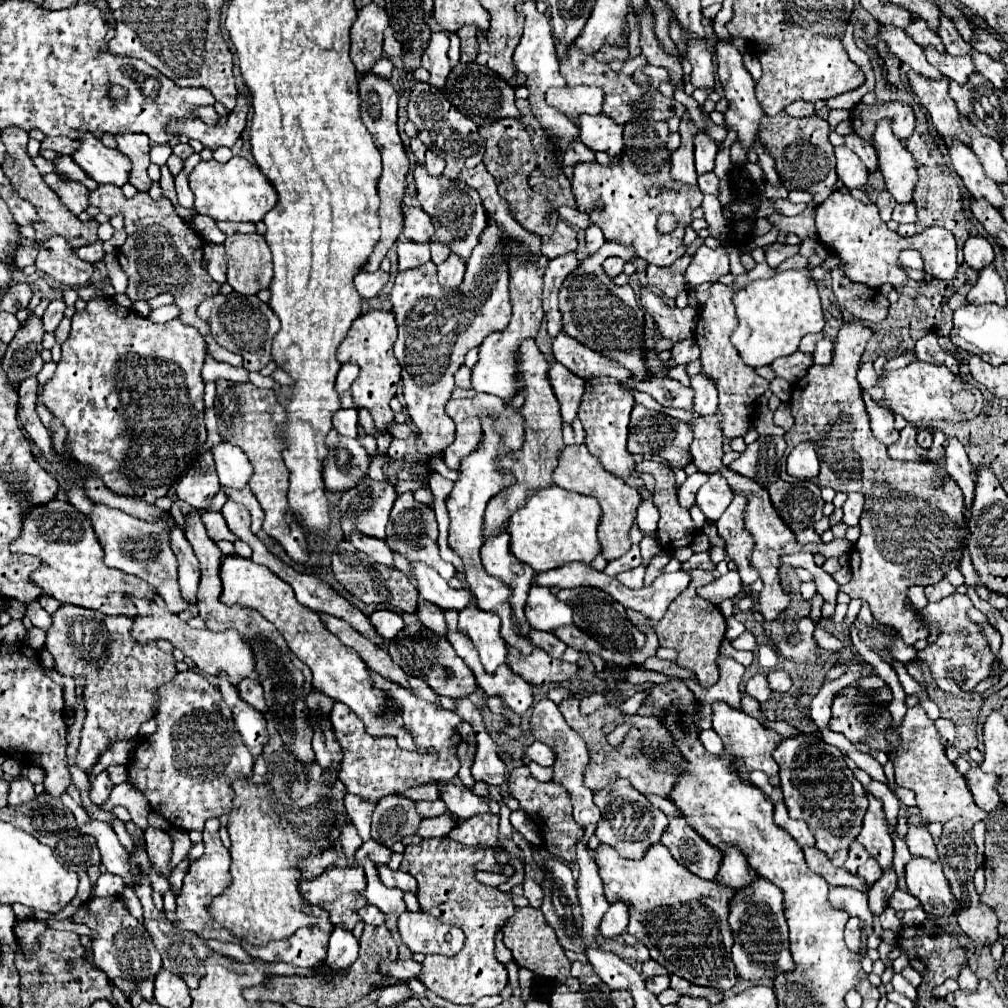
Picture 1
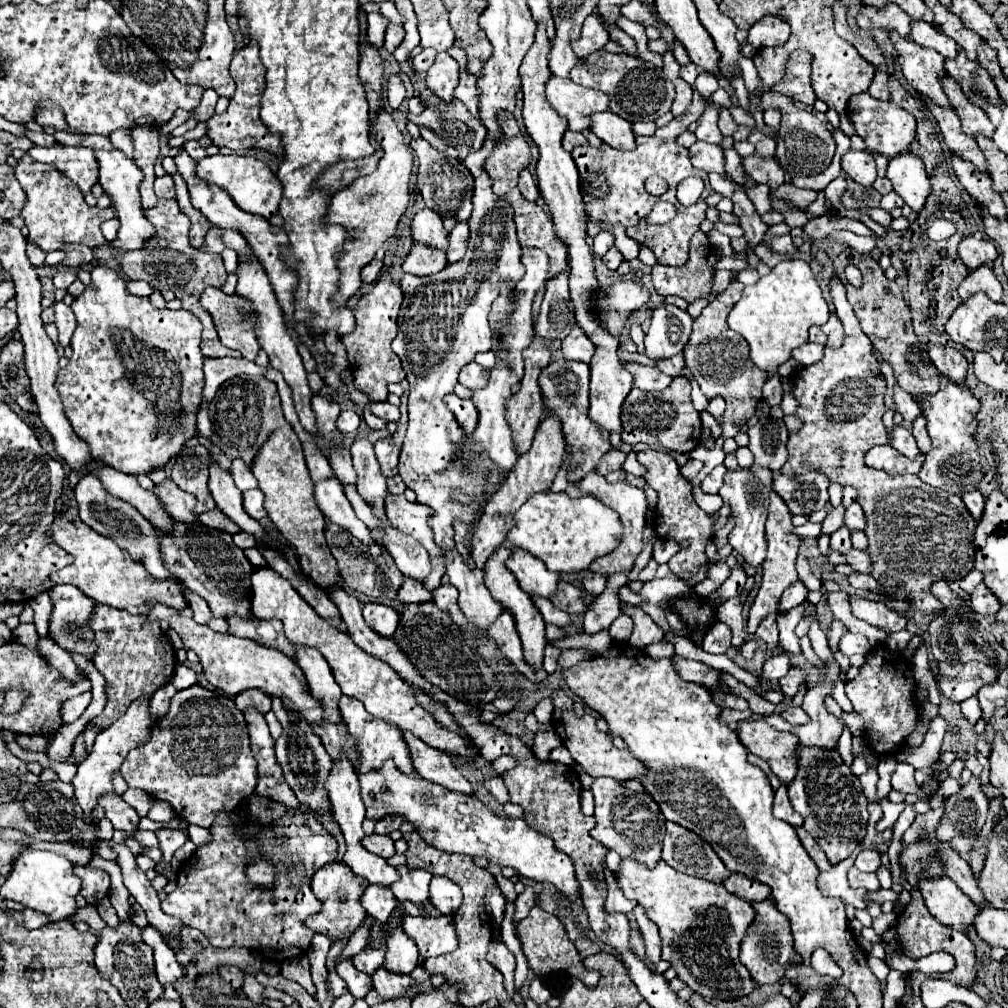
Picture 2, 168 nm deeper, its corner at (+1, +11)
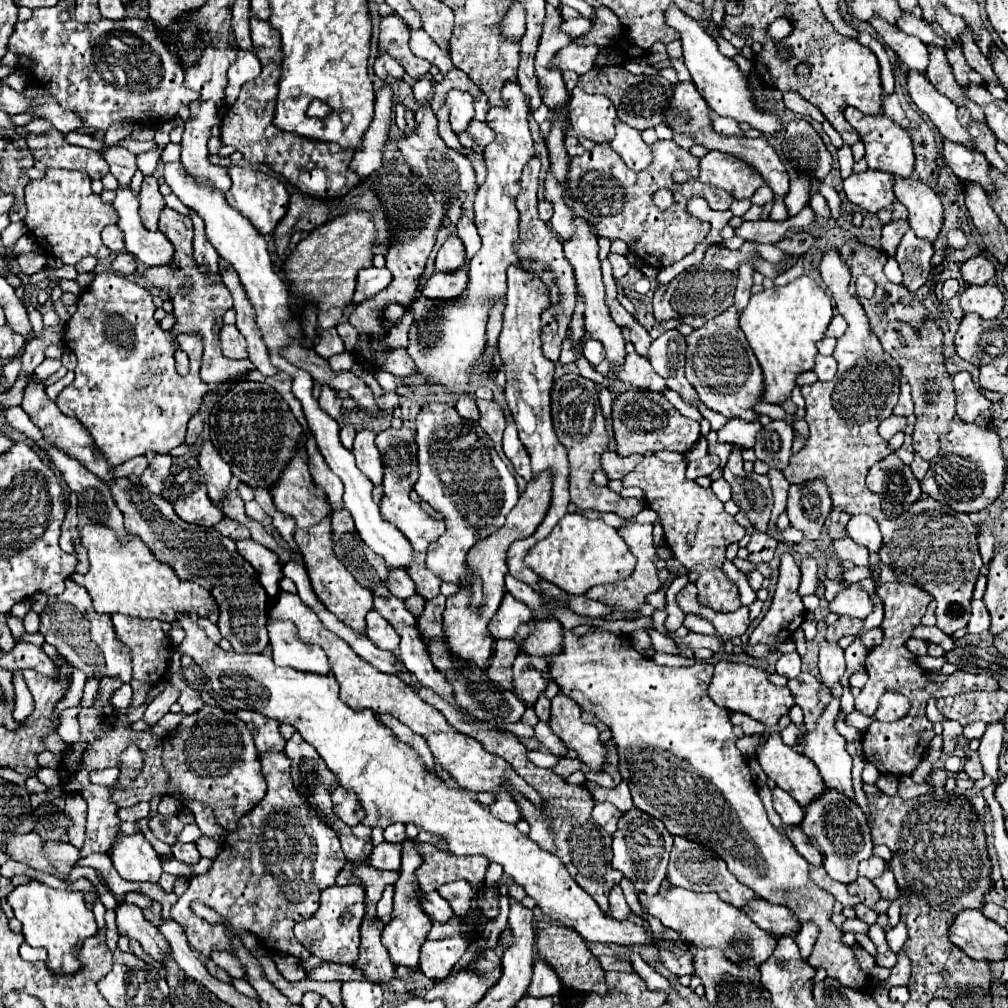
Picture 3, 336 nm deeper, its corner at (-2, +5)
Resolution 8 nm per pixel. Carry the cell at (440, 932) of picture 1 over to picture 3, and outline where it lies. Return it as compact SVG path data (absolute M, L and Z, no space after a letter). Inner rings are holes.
M471 934L445 938L445 940L425 940L421 946L421 972L431 980L443 980L449 976L457 960L465 954L469 942L473 940Z

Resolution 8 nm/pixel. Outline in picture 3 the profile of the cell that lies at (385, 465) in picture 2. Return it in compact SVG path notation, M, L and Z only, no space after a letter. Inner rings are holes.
M405 426L403 428L387 428L377 434L375 446L379 448L381 462L383 462L383 498L381 498L383 520L391 522L397 530L401 530L409 538L411 548L415 550L415 562L411 562L411 566L407 568L407 574L415 582L415 588L419 594L423 594L427 600L435 598L439 594L441 580L435 574L431 574L431 570L427 570L425 554L427 554L427 546L431 542L435 542L445 532L445 524L441 520L431 518L419 504L415 504L409 498L409 492L413 490L413 486L419 478L419 468L415 462L415 454L417 454L415 432Z

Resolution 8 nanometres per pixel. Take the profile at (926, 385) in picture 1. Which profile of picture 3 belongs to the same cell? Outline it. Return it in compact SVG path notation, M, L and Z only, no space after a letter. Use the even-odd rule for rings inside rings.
M955 416L951 420L951 432L941 438L941 450L931 460L931 468L921 482L921 490L955 512L981 512L999 498L1005 484L1005 472L1007 464L1001 454L997 432L961 422Z

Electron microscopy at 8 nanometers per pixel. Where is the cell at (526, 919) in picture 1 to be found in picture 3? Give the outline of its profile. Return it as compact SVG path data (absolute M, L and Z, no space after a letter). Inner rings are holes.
M549 924L545 928L537 930L537 942L535 942L535 954L541 958L547 958L551 968L557 972L561 982L569 988L581 990L581 992L595 992L595 994L607 994L607 984L605 984L605 970L599 964L599 958L591 954L587 948L585 940L571 928L567 926L557 926Z

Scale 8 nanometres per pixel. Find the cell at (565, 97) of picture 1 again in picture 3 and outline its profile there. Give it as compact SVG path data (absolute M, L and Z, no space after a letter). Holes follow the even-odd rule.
M575 88L567 114L577 136L591 138L597 144L611 142L611 138L615 138L617 112L607 96L591 96Z

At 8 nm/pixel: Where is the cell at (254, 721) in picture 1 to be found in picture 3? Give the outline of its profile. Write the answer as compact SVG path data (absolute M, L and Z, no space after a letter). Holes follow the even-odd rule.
M267 752L261 756L261 766L269 786L267 796L247 816L243 816L239 828L225 838L223 850L213 860L211 870L189 882L187 892L173 906L171 916L183 926L191 948L205 956L209 956L211 950L231 952L231 940L225 936L227 926L211 926L191 912L189 904L193 900L201 900L225 916L237 936L243 930L249 930L257 934L265 948L287 952L305 962L311 954L295 938L293 926L315 914L321 890L335 886L335 878L347 858L335 832L323 826L323 820L295 790L289 774L291 760L283 752Z

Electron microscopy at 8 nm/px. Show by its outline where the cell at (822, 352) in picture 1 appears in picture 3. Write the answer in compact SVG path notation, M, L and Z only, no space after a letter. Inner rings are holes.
M835 310L833 312L833 318L831 318L831 324L829 324L829 328L827 328L827 332L825 332L825 336L833 336L833 338L839 338L843 332L847 330L847 322L843 320L843 316Z

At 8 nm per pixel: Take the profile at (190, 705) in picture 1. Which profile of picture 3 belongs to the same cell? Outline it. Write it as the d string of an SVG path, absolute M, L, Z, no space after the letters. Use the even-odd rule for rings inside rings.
M205 704L199 712L185 716L177 730L163 740L163 766L183 798L199 800L213 808L217 822L225 830L237 830L239 818L257 806L267 792L261 774L259 754L255 750L247 724L233 712Z

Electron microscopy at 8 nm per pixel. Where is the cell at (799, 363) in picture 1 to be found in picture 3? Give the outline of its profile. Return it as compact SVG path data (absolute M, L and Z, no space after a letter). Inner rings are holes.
M817 354L813 372L819 376L819 380L831 380L831 378L835 378L835 372L837 372L835 358L833 356L821 356L821 354Z

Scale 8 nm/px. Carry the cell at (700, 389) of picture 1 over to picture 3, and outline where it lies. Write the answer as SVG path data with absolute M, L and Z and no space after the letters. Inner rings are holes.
M731 418L717 434L719 442L741 446L748 449L755 446L755 434L759 432L761 422L745 422L741 418Z

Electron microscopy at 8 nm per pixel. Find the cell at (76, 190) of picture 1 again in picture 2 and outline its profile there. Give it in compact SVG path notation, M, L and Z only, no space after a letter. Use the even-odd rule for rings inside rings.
M56 144L50 148L36 146L28 150L28 154L34 160L44 162L66 174L80 188L82 194L88 194L92 186L98 182L98 164L94 152L88 148L68 148Z

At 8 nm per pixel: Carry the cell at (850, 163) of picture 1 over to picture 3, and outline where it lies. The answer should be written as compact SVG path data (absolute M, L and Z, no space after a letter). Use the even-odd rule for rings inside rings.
M867 170L861 174L851 174L843 182L843 190L851 204L859 206L865 212L877 214L879 210L893 208L895 202L893 184L895 178L891 174L879 170Z

